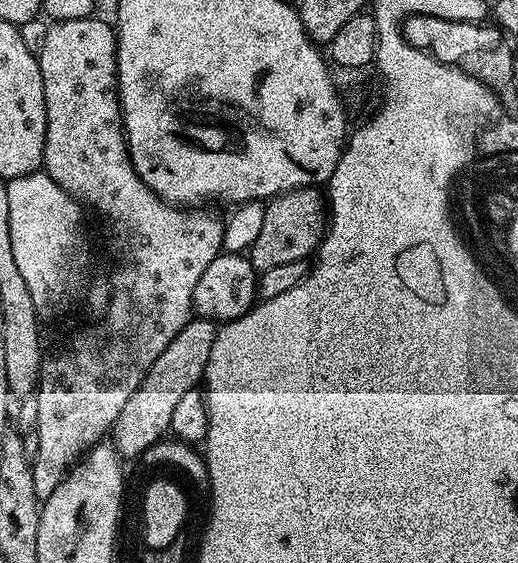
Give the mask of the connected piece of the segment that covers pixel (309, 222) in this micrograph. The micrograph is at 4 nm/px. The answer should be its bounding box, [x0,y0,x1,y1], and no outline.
[250,187,330,271]

